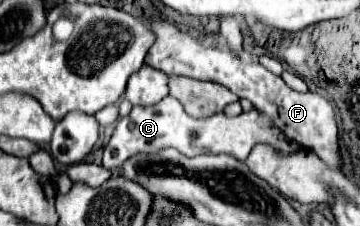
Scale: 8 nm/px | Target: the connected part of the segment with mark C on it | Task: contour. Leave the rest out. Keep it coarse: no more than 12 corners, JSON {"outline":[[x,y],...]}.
{"outline":[[167,95],[119,119],[103,167],[175,147],[187,157],[233,155],[259,143],[289,155],[303,147],[265,113],[187,115]]}

